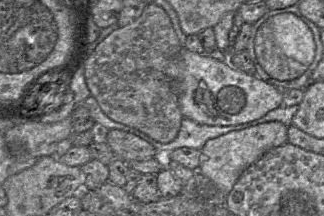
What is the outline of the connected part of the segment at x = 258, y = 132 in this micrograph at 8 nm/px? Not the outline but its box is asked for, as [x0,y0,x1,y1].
[198,121,288,194]

